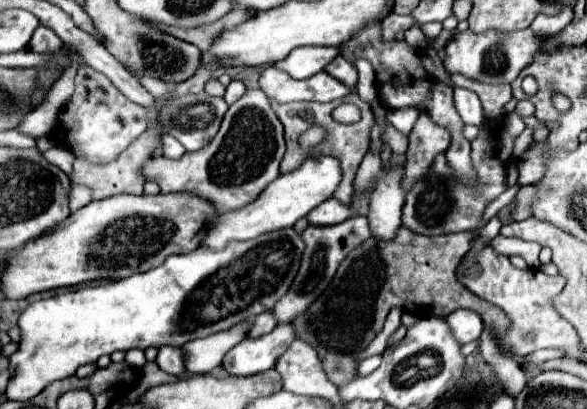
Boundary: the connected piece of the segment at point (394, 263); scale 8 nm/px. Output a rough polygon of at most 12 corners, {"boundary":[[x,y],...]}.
{"boundary":[[469,231],[363,241],[291,321],[337,387],[393,307],[501,309],[455,279]]}

